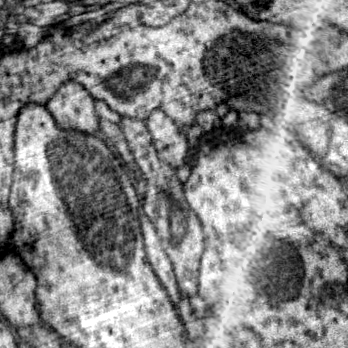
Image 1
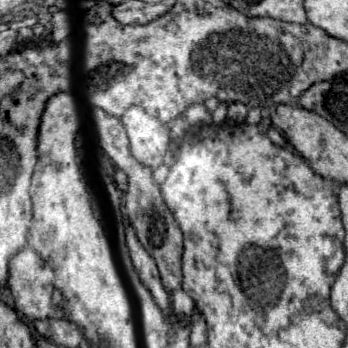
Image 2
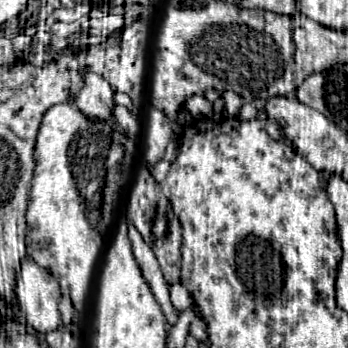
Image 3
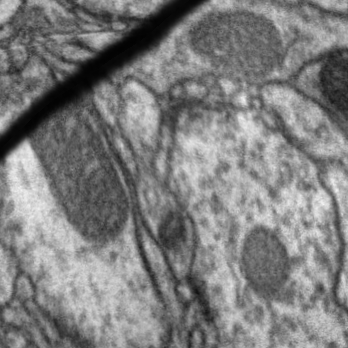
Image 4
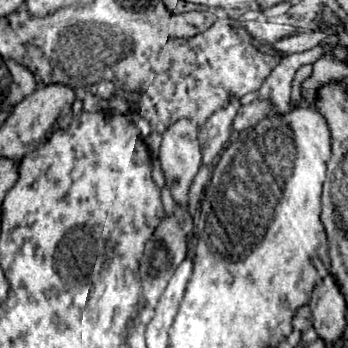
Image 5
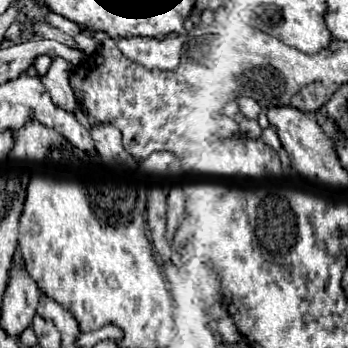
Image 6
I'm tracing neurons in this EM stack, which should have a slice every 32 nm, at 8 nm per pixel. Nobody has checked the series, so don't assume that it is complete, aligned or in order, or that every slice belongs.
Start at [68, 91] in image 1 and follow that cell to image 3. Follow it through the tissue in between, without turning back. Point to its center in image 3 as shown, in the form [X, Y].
[96, 100]

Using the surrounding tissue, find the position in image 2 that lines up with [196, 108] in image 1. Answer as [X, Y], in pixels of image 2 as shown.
[180, 103]

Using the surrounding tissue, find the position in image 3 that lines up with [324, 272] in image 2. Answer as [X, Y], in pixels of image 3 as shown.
[325, 266]

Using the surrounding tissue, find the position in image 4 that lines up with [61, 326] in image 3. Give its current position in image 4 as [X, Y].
[16, 299]

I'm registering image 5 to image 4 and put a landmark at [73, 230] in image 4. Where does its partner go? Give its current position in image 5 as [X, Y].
[256, 257]

